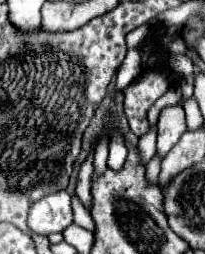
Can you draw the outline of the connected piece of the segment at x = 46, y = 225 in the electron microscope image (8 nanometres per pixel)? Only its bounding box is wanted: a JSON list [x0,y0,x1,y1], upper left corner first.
[28,191,72,235]

